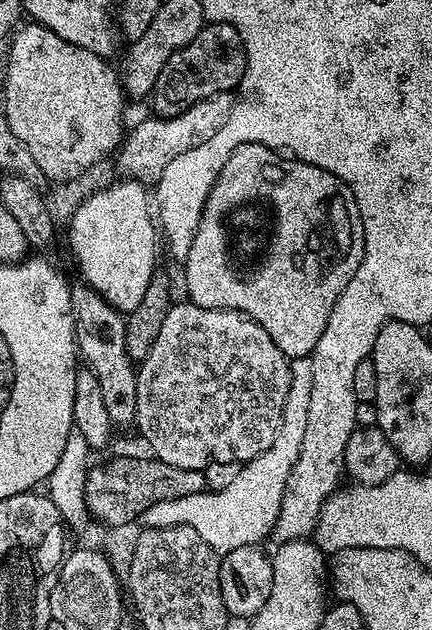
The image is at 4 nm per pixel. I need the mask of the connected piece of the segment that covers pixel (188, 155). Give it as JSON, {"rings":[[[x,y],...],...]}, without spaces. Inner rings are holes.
{"rings":[[[258,95],[250,101],[241,98],[231,106],[228,121],[204,145],[196,145],[196,149],[188,149],[180,153],[164,168],[152,191],[152,199],[156,204],[156,219],[160,224],[160,235],[166,238],[166,247],[170,255],[178,261],[185,261],[188,249],[192,249],[192,237],[196,237],[196,229],[200,225],[200,217],[204,213],[204,205],[208,201],[208,193],[212,193],[212,185],[216,177],[220,177],[220,169],[226,159],[240,145],[255,143],[260,145],[260,129],[258,129]],[[218,135],[226,135],[220,139]],[[158,202],[158,203],[157,203]]]}

